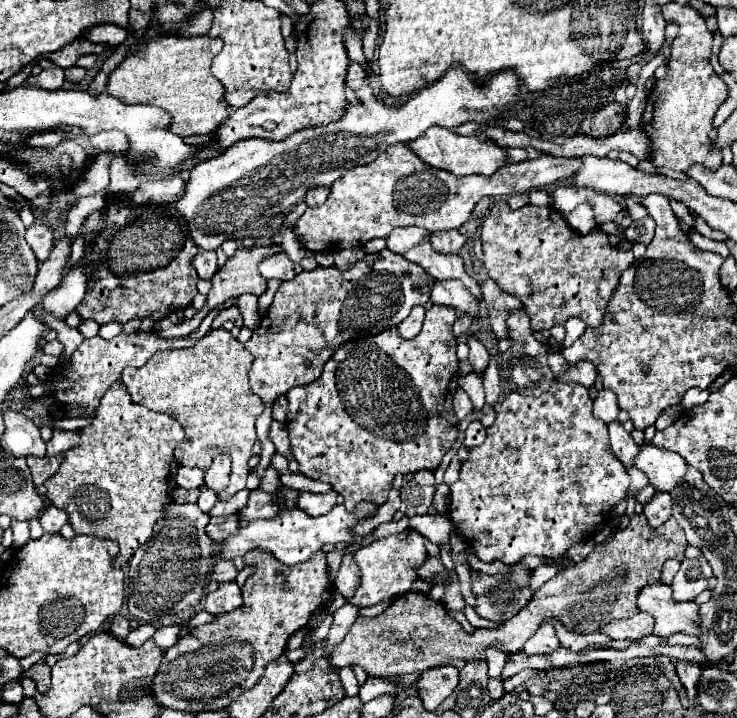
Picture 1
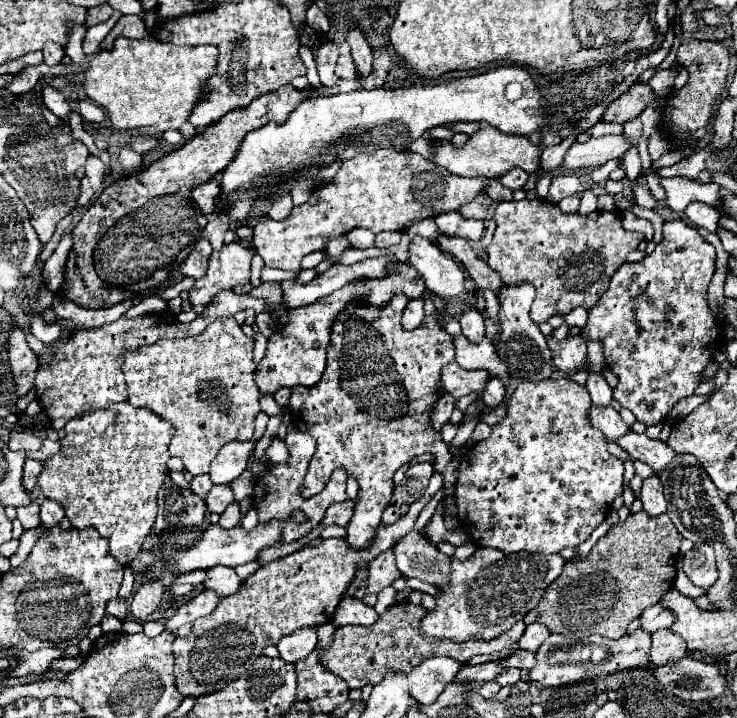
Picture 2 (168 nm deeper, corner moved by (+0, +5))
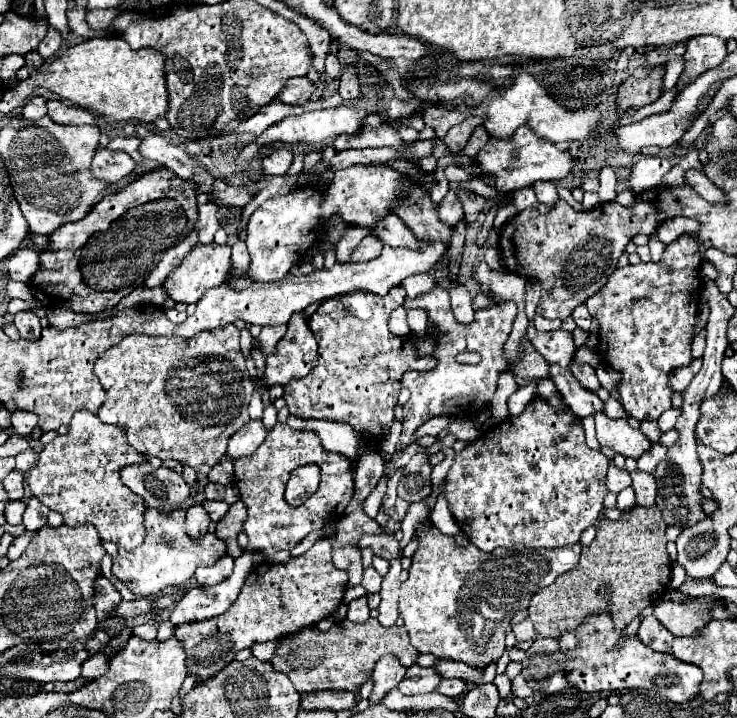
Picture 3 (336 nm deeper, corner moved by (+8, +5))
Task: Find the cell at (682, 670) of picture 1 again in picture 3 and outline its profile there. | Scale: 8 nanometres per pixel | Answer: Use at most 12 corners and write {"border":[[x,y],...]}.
{"border":[[647,616],[637,632],[655,652],[671,652],[673,634]]}

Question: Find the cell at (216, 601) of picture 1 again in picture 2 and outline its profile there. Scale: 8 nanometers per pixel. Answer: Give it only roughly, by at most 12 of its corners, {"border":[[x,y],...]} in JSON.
{"border":[[229,566],[207,570],[205,588],[221,598],[239,590],[241,580]]}

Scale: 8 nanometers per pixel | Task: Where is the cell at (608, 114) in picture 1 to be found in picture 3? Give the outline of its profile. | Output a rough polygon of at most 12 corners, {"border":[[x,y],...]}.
{"border":[[665,66],[637,68],[617,92],[617,112],[661,96]]}

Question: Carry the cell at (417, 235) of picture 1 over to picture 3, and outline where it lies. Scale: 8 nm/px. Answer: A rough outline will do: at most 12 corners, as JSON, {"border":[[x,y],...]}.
{"border":[[365,236],[351,254],[353,262],[373,260],[383,250],[381,240]]}

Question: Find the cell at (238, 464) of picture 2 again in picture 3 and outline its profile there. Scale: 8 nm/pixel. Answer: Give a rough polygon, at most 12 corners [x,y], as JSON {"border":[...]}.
{"border":[[249,420],[229,438],[227,456],[251,456],[265,440],[261,420]]}

